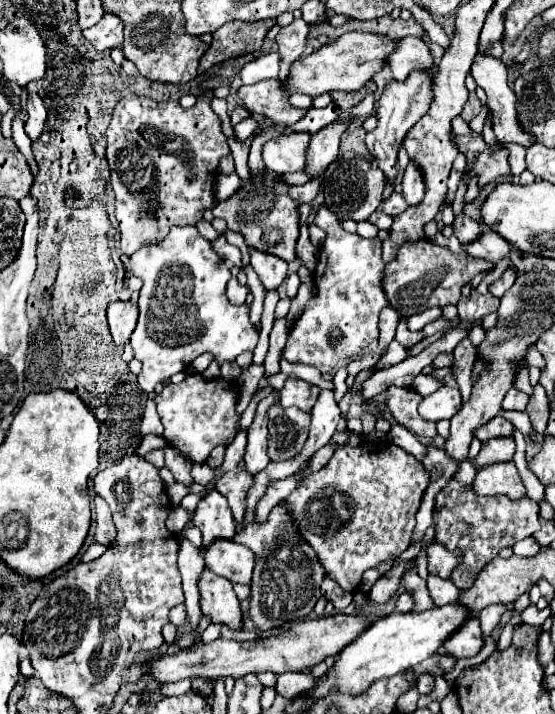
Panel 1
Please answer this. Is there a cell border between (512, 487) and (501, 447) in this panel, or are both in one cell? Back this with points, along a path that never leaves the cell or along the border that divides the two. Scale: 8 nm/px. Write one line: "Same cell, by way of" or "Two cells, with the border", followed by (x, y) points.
Two cells, with the border (478, 469), (500, 462), (513, 461)

